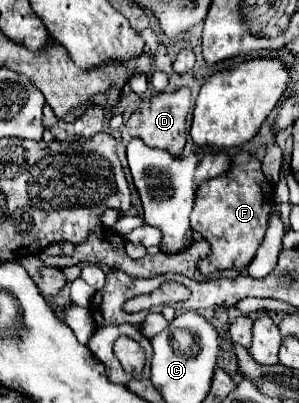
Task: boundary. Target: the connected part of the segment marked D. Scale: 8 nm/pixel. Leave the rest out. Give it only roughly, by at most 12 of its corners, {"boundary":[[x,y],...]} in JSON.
{"boundary":[[191,91],[157,93],[121,129],[181,157]]}

